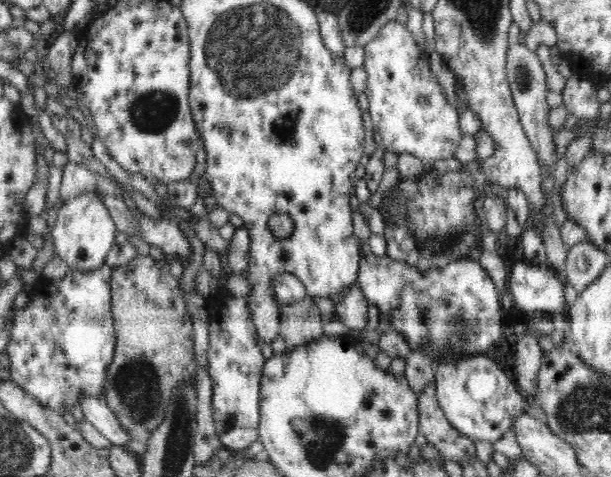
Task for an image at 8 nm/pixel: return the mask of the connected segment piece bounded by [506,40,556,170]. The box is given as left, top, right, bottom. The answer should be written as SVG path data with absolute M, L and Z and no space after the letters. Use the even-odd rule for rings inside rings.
M510 40L510 50L506 53L506 75L515 108L519 113L519 120L527 134L532 150L536 153L540 166L545 164L545 168L552 170L556 164L556 144L552 137L553 129L548 124L551 107L547 104L546 92L549 89L546 82L546 72L544 72L539 57L532 50L528 50L526 44Z

